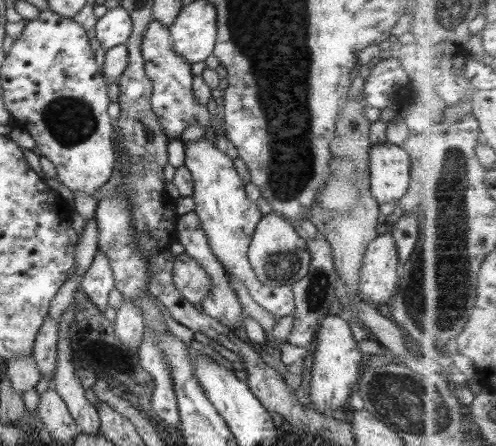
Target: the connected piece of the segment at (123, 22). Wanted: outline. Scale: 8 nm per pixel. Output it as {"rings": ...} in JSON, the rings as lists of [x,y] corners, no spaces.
{"rings":[[[121,5],[108,9],[95,24],[96,38],[101,48],[107,51],[112,47],[126,44],[132,35],[133,20],[125,8]]]}

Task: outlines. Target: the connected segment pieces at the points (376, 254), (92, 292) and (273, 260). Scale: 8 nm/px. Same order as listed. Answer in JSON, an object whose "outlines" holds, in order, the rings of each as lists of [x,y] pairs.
{"outlines":[[[[391,232],[378,234],[362,260],[359,296],[374,306],[389,302],[396,295],[400,275],[401,266]]],[[[98,252],[88,272],[81,280],[80,290],[87,294],[90,301],[104,314],[108,306],[108,294],[114,290],[114,275],[104,253]]],[[[274,212],[264,215],[256,227],[247,253],[248,261],[258,281],[264,286],[292,287],[296,282],[305,278],[310,272],[310,262],[312,262],[306,244],[307,242],[298,236],[294,227],[286,221],[284,216]]]]}

